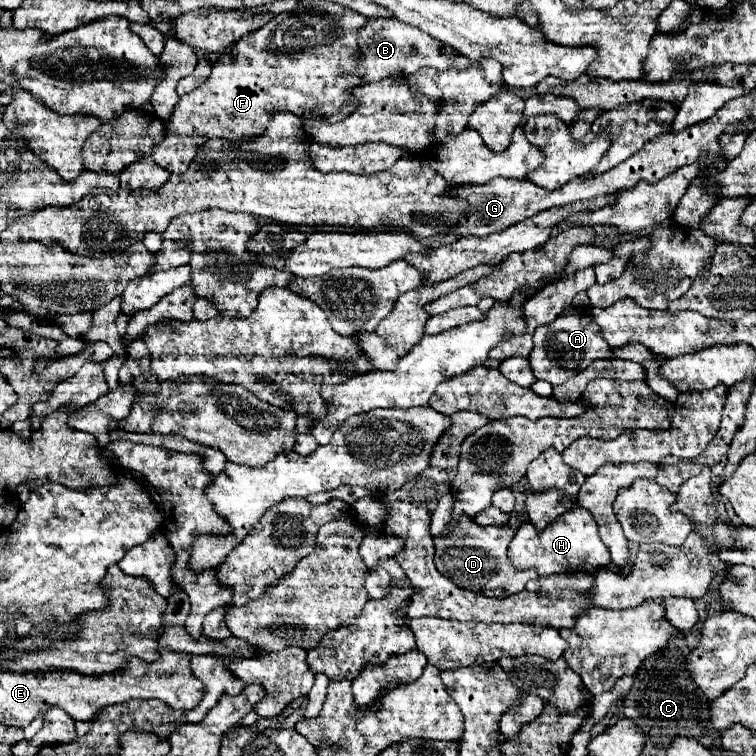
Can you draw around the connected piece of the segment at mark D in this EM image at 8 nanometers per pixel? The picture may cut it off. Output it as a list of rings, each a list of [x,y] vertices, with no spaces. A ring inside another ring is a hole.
[[[451,492],[443,494],[439,500],[439,506],[431,515],[431,536],[435,540],[435,566],[437,570],[453,580],[459,588],[473,590],[473,592],[485,592],[501,588],[505,592],[519,592],[525,588],[529,580],[537,578],[537,572],[533,570],[521,570],[513,568],[507,558],[507,546],[513,538],[513,530],[507,526],[479,526],[471,518],[461,518],[455,528],[449,528],[451,514],[455,504],[455,498]]]

